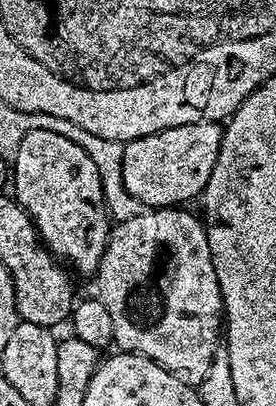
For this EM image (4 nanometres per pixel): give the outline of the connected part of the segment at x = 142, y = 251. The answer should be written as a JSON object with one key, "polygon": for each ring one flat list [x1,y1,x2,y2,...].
{"polygon":[[170,207,167,209,154,209,152,211,142,211,134,218,126,221,118,221,109,230,109,242,103,251,100,261,96,262,97,269,97,290,95,296,103,307,111,314,111,327,113,328,113,345,123,353,138,353,163,367,175,379,194,387,200,387,204,376,207,375,207,367,211,367,214,357,219,352,217,340,223,337,223,306,221,303,221,288,215,275,215,267,211,259,211,247,207,243,205,227,200,216,192,217,185,207]]}

